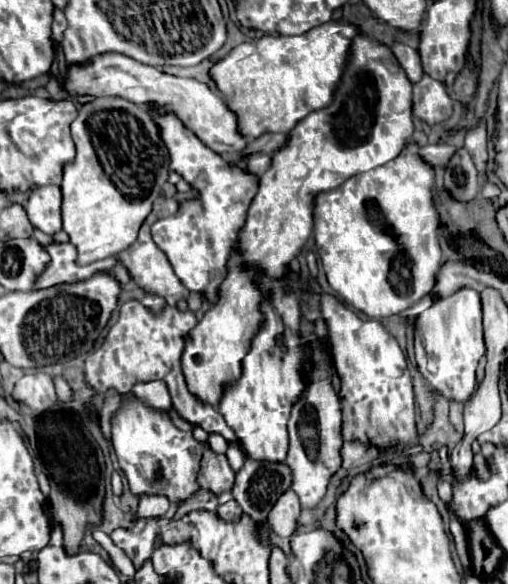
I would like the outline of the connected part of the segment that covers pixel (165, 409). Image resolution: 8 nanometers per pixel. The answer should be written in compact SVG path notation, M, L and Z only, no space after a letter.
M148 381L148 383L136 383L132 387L132 393L148 407L162 411L162 413L170 413L172 411L172 401L170 401L170 393L164 381Z

